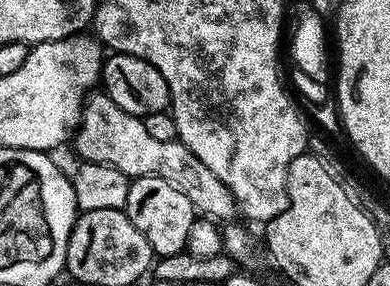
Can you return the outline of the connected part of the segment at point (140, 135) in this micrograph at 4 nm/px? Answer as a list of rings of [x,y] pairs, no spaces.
[[[94,92],[87,97],[82,107],[82,123],[78,125],[72,146],[78,149],[79,159],[83,163],[101,163],[103,166],[111,166],[126,174],[130,180],[155,176],[163,178],[168,184],[172,184],[172,188],[184,192],[184,196],[188,196],[188,200],[192,200],[195,211],[199,215],[211,220],[230,220],[233,219],[230,217],[236,214],[236,203],[232,192],[224,184],[224,180],[220,180],[220,176],[215,176],[209,168],[204,168],[204,164],[200,164],[198,157],[184,143],[177,140],[172,142],[155,140],[145,130],[140,118],[124,112],[124,108],[116,105],[105,92]]]

